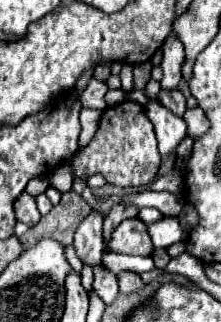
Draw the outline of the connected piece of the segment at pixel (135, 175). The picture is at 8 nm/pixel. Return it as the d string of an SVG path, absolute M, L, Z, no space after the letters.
M125 99L113 107L107 107L101 115L99 129L93 135L91 143L81 147L71 157L73 179L89 179L91 175L101 173L107 183L117 187L141 187L155 181L161 165L161 155L157 151L155 131L151 121L147 121L145 107Z

